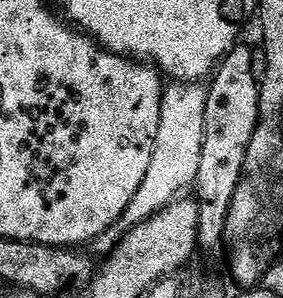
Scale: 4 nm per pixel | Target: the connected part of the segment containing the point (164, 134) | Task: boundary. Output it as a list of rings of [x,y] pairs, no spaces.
[[[174,81],[163,90],[160,129],[156,133],[148,173],[144,176],[140,189],[136,189],[136,197],[128,201],[126,212],[108,230],[100,233],[99,237],[88,244],[86,249],[88,255],[96,259],[109,255],[129,231],[136,229],[136,225],[157,215],[169,203],[173,203],[175,199],[195,186],[197,173],[200,170],[201,150],[204,148],[205,109],[208,106],[208,95],[207,88],[198,81]]]

